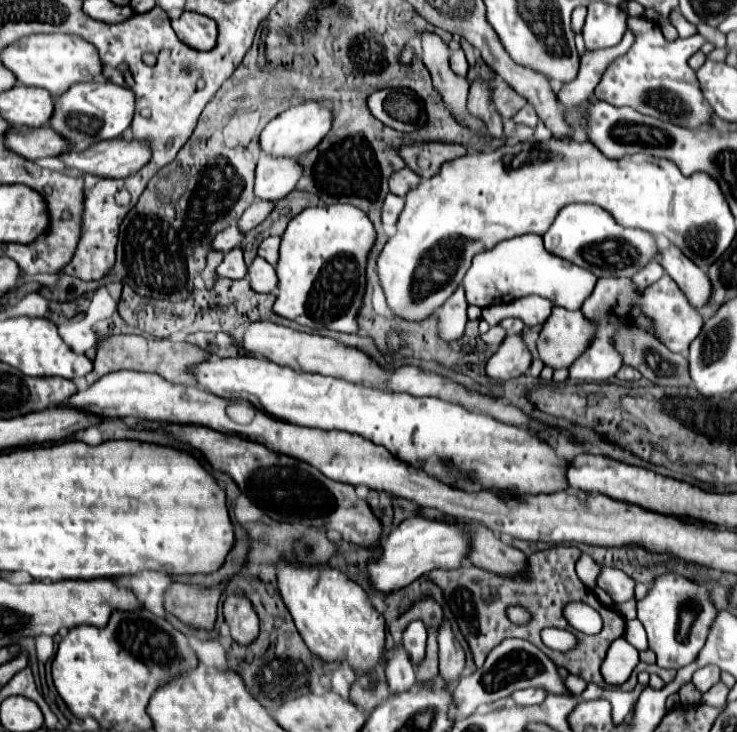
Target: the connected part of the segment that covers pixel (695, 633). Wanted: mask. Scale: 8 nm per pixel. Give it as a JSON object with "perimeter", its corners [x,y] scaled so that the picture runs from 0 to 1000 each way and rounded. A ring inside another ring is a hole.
{"perimeter":[[[904,780],[887,791],[877,816],[866,821],[866,846],[879,865],[882,887],[893,898],[893,911],[923,914],[939,906],[958,878],[961,859],[969,848],[969,824],[963,807],[920,783]]]}

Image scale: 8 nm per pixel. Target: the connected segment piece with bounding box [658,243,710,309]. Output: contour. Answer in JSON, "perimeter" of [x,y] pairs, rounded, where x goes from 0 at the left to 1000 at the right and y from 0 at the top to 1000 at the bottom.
{"perimeter":[[[906,335],[893,343],[898,367],[920,387],[920,392],[931,400],[936,414],[950,422],[961,414],[963,406],[963,381],[953,367],[947,367],[917,335]]]}

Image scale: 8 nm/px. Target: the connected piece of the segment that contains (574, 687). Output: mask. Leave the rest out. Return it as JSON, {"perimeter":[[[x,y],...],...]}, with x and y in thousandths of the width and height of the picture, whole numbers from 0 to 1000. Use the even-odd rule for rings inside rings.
{"perimeter":[[[771,922],[771,925],[765,928],[765,936],[768,936],[768,941],[771,941],[773,947],[779,947],[779,949],[787,949],[787,947],[795,941],[795,930],[787,928],[787,925],[782,925],[782,922]]]}

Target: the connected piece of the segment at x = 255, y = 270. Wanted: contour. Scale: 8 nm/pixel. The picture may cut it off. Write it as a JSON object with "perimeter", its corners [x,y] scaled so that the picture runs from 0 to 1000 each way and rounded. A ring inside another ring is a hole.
{"perimeter":[[[347,351],[342,357],[342,362],[336,365],[336,384],[339,384],[342,395],[347,395],[350,400],[369,400],[377,387],[372,365],[364,357],[358,357],[355,351]]]}

